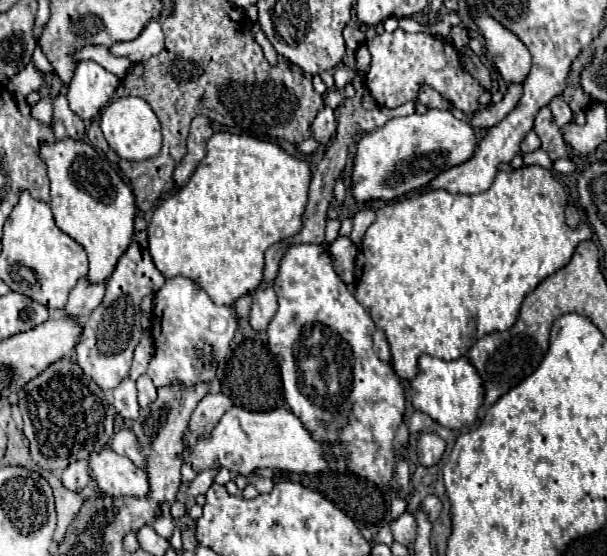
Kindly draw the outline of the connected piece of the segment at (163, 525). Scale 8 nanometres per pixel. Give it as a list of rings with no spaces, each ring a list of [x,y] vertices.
[[[160,516],[160,518],[156,518],[156,522],[154,522],[154,530],[156,530],[162,538],[170,540],[170,538],[172,538],[172,530],[174,530],[174,520],[172,520],[170,516]]]

